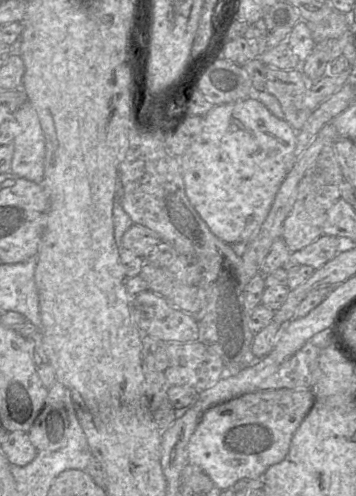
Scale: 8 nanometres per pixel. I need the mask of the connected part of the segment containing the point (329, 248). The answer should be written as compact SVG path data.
M322 235L301 250L291 252L290 264L301 264L318 269L340 253L339 237Z

